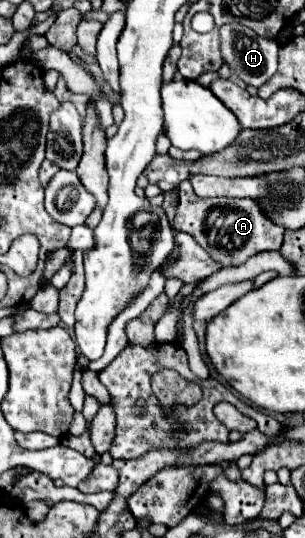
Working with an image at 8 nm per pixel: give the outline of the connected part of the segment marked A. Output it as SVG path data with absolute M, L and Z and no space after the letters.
M188 180L180 186L180 204L176 208L174 230L194 236L194 240L212 256L222 262L222 266L240 266L250 256L266 250L280 250L284 230L282 226L270 222L256 202L250 198L200 198L194 194Z

